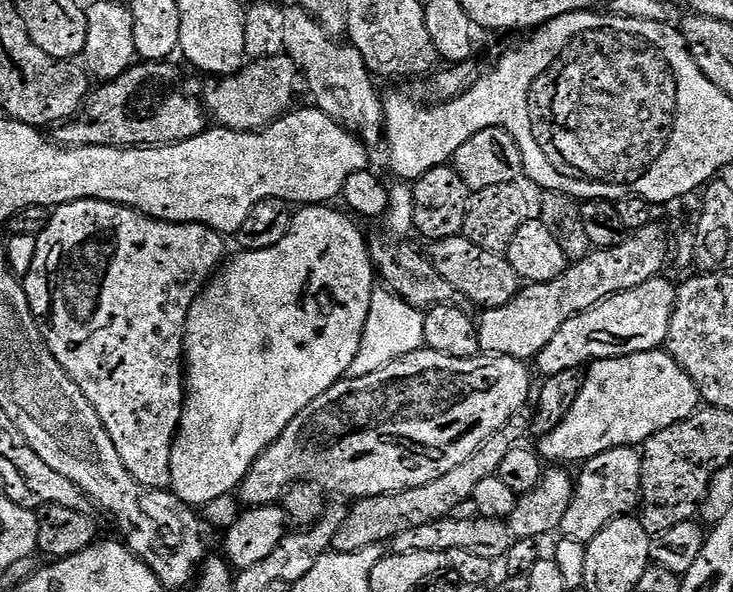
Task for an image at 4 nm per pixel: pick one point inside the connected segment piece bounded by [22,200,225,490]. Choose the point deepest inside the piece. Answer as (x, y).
(110, 288)

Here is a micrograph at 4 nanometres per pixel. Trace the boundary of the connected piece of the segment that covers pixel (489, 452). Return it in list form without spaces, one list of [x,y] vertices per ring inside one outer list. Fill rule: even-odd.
[[[524,414],[511,416],[506,426],[502,426],[502,430],[498,430],[490,439],[482,442],[482,446],[478,446],[478,450],[474,450],[474,454],[470,454],[470,458],[466,458],[462,466],[446,470],[442,478],[434,478],[434,482],[426,482],[426,486],[407,488],[386,496],[367,496],[355,501],[346,514],[346,522],[342,522],[338,534],[334,534],[331,551],[357,552],[366,550],[366,546],[382,546],[391,542],[398,534],[406,534],[406,530],[415,530],[417,526],[426,526],[426,522],[438,522],[451,516],[458,502],[471,500],[475,488],[486,482],[486,478],[496,475],[498,466],[502,466],[510,450],[523,445],[527,441],[524,439],[529,439],[529,421],[529,417]]]

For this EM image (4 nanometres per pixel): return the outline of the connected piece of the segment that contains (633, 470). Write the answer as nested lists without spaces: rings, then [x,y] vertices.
[[[615,448],[598,454],[592,460],[587,461],[579,469],[572,489],[572,501],[562,518],[558,529],[559,535],[565,540],[577,540],[587,545],[597,534],[612,520],[619,516],[626,516],[637,511],[640,503],[640,479],[642,478],[642,466],[640,465],[641,453],[636,448]]]

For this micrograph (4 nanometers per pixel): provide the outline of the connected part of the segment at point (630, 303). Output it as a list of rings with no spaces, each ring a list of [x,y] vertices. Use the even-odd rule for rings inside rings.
[[[663,275],[655,276],[652,280],[642,282],[642,286],[634,286],[634,290],[626,290],[622,294],[614,294],[602,302],[598,302],[590,310],[570,318],[550,342],[541,350],[534,361],[534,368],[537,373],[541,372],[541,377],[547,378],[554,374],[559,374],[571,368],[583,369],[595,360],[609,360],[619,356],[629,356],[639,352],[655,352],[663,349],[668,343],[670,334],[670,322],[674,318],[676,309],[676,290],[677,285],[671,284],[670,281],[664,280]]]

